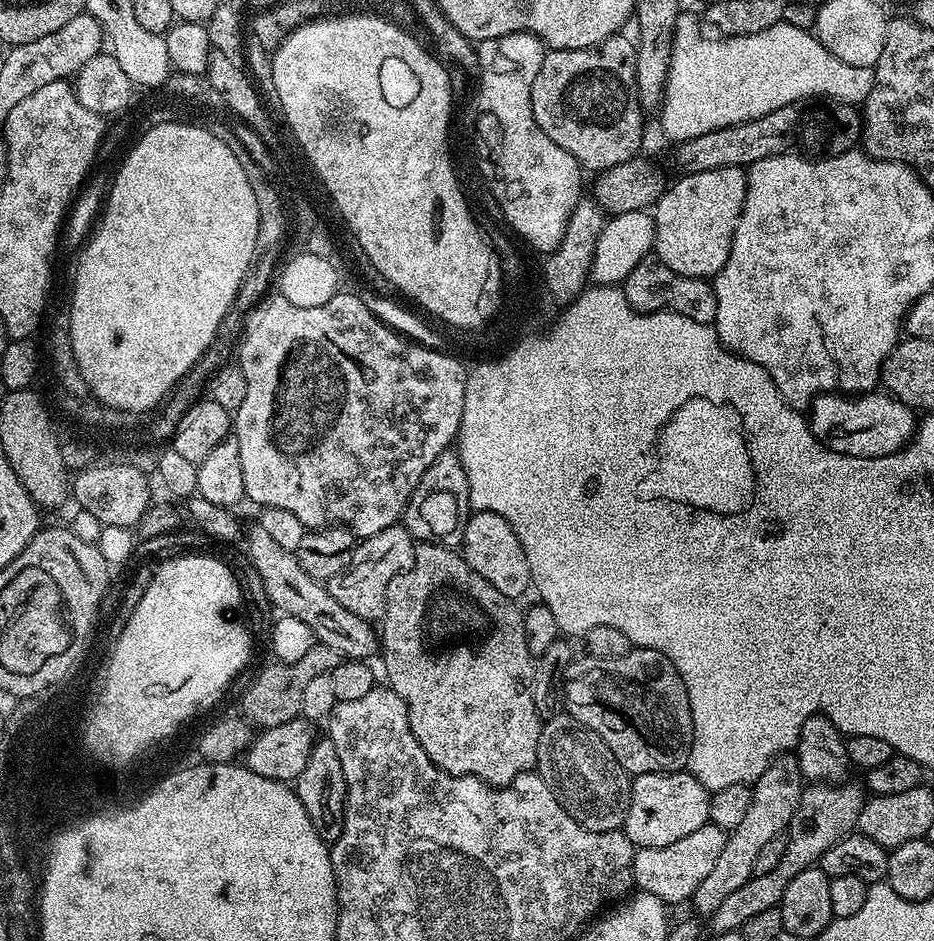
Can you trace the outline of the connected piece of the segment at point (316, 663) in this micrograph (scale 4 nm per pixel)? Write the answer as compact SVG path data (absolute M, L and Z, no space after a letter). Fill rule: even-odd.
M317 642L313 648L306 650L306 654L302 654L302 658L298 658L298 662L271 662L272 664L266 665L244 692L243 719L260 730L282 726L282 722L297 719L302 706L302 690L306 690L306 686L314 678L331 672L334 666L340 664L341 659L338 650Z

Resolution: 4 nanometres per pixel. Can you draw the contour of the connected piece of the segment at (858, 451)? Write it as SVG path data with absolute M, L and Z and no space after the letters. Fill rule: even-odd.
M875 391L863 394L821 392L806 412L813 434L830 450L847 456L878 458L894 454L916 433L918 416L913 409L899 402L889 403L889 408L876 408L876 395Z

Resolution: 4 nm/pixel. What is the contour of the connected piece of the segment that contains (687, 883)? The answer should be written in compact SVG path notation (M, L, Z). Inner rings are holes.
M709 822L694 830L694 834L686 834L686 838L670 842L670 846L636 848L632 853L632 883L639 891L654 894L654 898L663 900L668 906L680 904L683 900L684 903L691 901L706 874L710 874L718 863L718 854L722 854L725 839L725 829Z

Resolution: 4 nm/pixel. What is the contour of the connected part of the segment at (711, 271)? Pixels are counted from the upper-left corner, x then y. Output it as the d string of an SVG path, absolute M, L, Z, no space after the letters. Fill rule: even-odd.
M743 167L687 173L671 181L654 205L656 218L655 255L683 276L715 278L726 266L734 230L742 214L748 178Z

